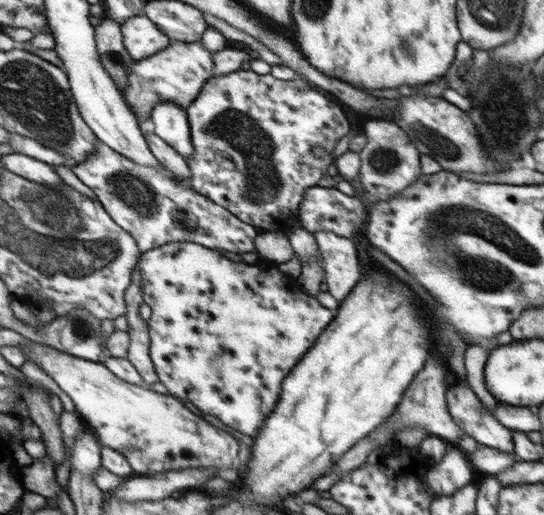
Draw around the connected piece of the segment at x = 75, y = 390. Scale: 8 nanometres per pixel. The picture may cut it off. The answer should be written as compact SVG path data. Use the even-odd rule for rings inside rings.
M26 343L20 347L28 359L34 359L40 368L51 376L59 387L73 400L75 410L82 417L82 421L96 433L104 447L113 448L130 463L134 475L156 475L159 472L182 470L183 468L211 468L212 470L226 470L235 468L234 458L239 455L239 441L227 431L224 431L202 417L192 413L186 405L170 394L161 394L146 386L130 384L122 380L103 362L95 363L84 360L70 353L60 352L42 343Z

